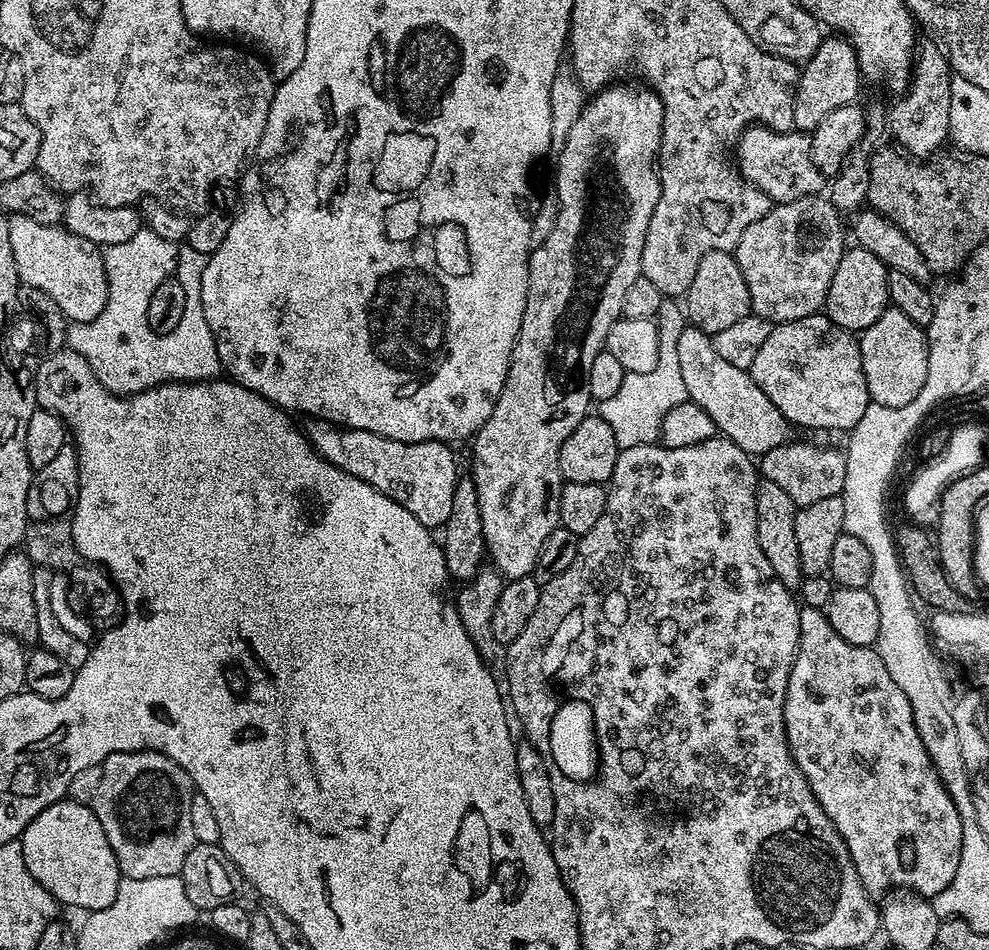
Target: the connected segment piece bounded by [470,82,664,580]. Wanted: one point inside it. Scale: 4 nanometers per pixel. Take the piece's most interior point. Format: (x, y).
(607, 181)

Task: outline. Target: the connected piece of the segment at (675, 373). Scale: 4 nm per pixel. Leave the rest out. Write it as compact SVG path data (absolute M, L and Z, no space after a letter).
M666 298L660 304L658 366L646 374L627 373L618 394L614 394L614 398L599 401L598 414L610 422L610 430L614 430L614 438L621 449L657 443L666 414L688 399L686 382L682 382L682 366L678 366L678 334L682 334L686 327L686 312L681 305L679 308L676 304L679 303L672 298Z

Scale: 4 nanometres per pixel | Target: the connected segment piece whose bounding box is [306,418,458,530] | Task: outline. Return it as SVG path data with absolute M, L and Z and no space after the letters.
M319 418L309 424L312 425L306 428L306 435L326 462L346 470L346 474L354 474L354 478L362 478L362 482L370 482L374 490L386 494L386 498L394 498L398 506L406 506L422 526L430 530L443 529L450 518L450 505L458 479L456 456L445 441L423 440L407 444Z

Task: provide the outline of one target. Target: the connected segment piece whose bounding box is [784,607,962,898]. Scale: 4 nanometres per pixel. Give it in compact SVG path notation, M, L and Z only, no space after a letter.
M801 607L800 610L798 650L794 658L794 666L790 670L790 682L786 686L784 729L788 739L788 749L792 751L796 768L802 770L814 798L822 806L822 810L826 810L830 822L834 822L838 834L842 834L842 838L850 850L850 858L854 862L858 878L868 891L869 896L884 898L893 890L907 890L915 892L917 896L931 898L942 894L942 890L946 890L946 886L950 886L954 882L954 874L958 874L958 866L962 858L962 818L960 816L962 809L954 802L952 793L946 790L936 768L932 765L930 754L926 750L926 746L923 745L918 728L915 726L910 702L907 701L906 694L902 694L898 682L894 682L894 678L890 678L890 670L886 670L886 662L882 662L875 647L854 646L850 642L846 642L846 638L838 638L834 626L830 626L827 615L819 608Z

